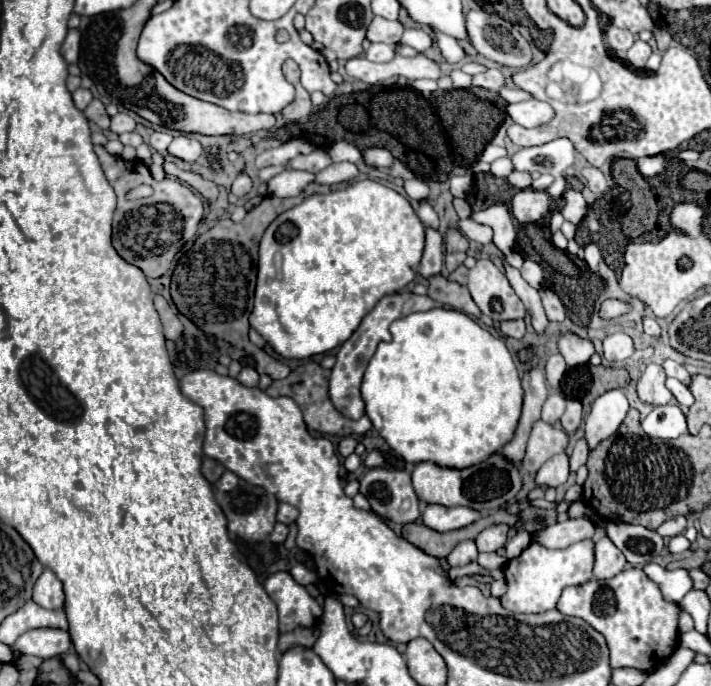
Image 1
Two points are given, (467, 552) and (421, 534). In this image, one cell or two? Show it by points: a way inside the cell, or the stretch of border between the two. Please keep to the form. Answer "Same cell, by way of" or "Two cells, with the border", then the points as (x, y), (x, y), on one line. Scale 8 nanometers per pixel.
Two cells, with the border (446, 558), (447, 555), (449, 555), (449, 553), (451, 553), (451, 551), (459, 543), (461, 543), (461, 541), (475, 540)

